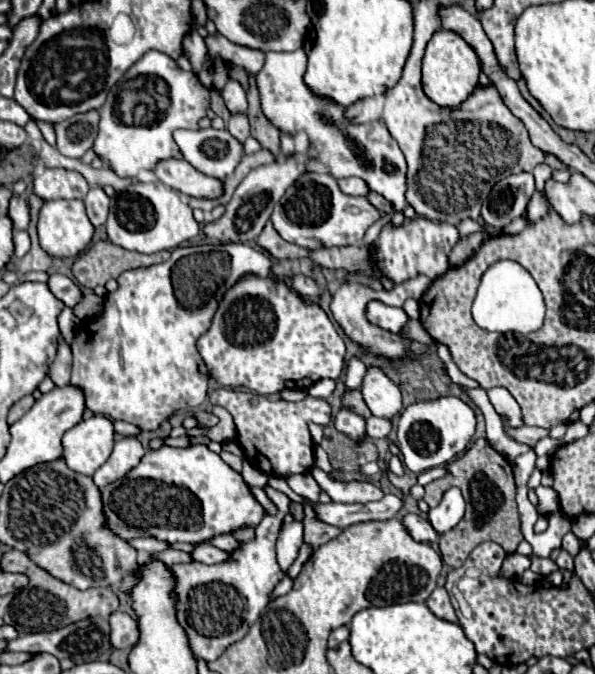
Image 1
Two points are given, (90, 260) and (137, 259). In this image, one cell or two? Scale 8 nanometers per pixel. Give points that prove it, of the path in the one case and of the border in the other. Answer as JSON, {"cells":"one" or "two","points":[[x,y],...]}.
{"cells":"one","points":[[94,258]]}

